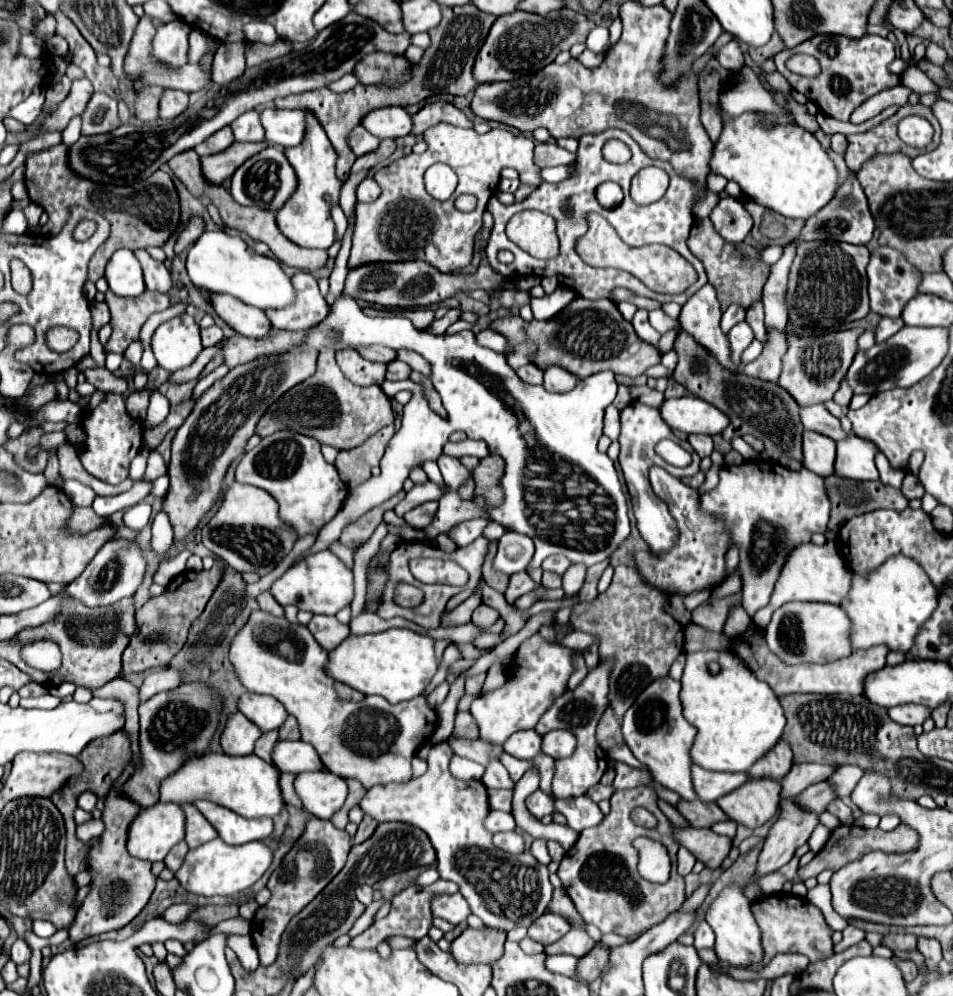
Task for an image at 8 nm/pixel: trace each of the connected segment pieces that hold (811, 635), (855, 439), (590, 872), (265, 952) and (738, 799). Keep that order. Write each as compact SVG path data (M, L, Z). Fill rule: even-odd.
M792 601L774 611L766 627L766 643L784 663L830 663L850 655L852 645L848 633L850 619L838 605Z
M848 435L846 439L838 441L836 473L850 479L878 479L878 469L874 465L876 453L876 443L858 435Z
M634 787L626 791L616 791L610 799L610 813L604 815L602 823L598 827L590 827L580 833L578 841L570 851L566 851L560 867L558 867L558 877L570 895L576 911L586 923L596 925L604 933L618 933L622 937L636 937L650 927L662 923L666 915L676 911L684 901L684 879L676 873L676 853L678 853L678 843L670 839L670 821L666 815L658 809L656 805L658 795L652 787ZM634 807L646 807L656 819L658 827L656 829L644 829L638 827L630 821L630 811ZM636 837L648 837L654 841L660 841L666 845L670 861L672 861L672 871L670 879L664 885L650 883L640 877L636 865L638 865L638 849L630 849L626 845L632 845Z
M310 817L300 839L292 845L292 849L282 859L280 867L274 869L268 877L270 901L260 907L252 919L252 939L260 953L260 965L270 965L276 961L280 937L294 915L298 915L344 867L348 851L352 847L352 839L346 831L336 829L330 821Z
M750 779L746 787L730 791L730 795L724 795L716 803L732 821L754 829L776 813L778 801L780 783L774 783L774 779Z

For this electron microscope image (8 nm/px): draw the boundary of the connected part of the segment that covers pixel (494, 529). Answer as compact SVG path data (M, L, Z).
M490 521L490 523L486 525L486 531L484 531L482 535L484 535L484 537L488 537L490 541L498 541L498 539L504 535L504 531L506 531L506 529L504 529L500 523Z

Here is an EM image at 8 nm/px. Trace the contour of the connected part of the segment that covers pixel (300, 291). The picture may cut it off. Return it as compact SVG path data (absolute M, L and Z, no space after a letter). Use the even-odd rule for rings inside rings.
M298 271L290 279L294 283L296 299L290 307L266 311L270 325L274 329L308 329L318 325L330 309L320 295L316 279L306 271Z

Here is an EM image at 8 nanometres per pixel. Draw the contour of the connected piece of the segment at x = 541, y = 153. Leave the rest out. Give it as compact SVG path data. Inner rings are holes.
M554 141L550 143L536 143L534 149L534 163L543 169L559 165L568 165L574 161L574 153L558 147Z

